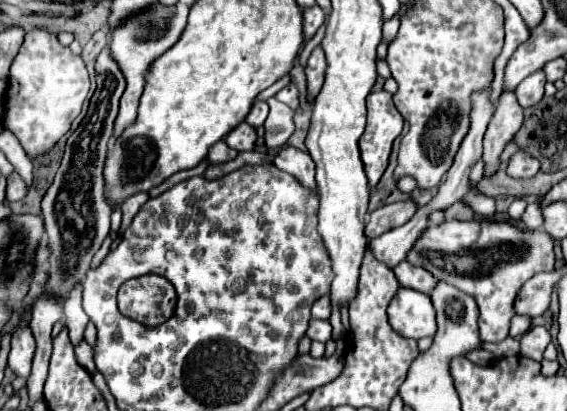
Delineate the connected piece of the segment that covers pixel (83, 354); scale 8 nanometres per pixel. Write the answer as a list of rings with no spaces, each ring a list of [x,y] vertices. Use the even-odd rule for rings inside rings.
[[[80,340],[80,344],[74,346],[74,352],[76,352],[76,358],[78,362],[88,370],[92,372],[94,370],[94,356],[92,356],[92,346],[86,342],[86,340]]]

